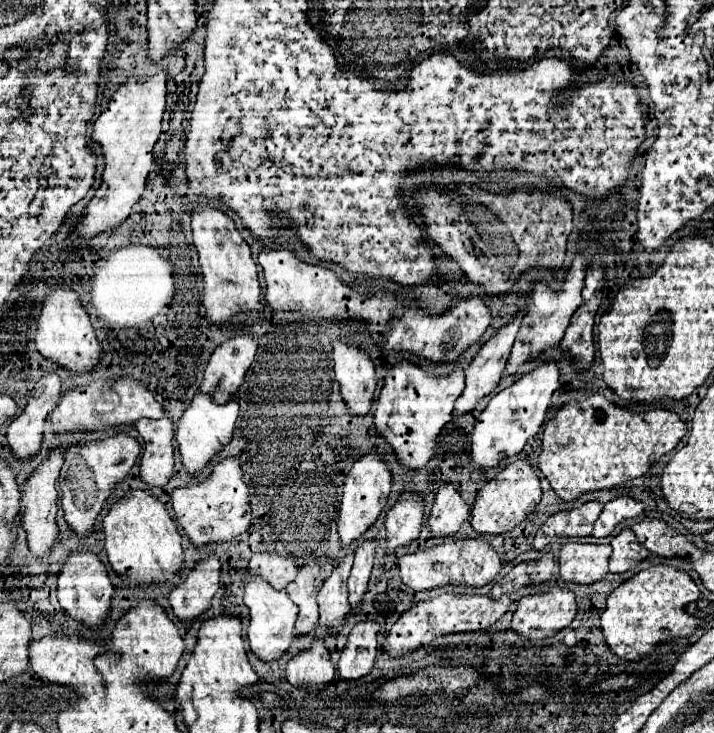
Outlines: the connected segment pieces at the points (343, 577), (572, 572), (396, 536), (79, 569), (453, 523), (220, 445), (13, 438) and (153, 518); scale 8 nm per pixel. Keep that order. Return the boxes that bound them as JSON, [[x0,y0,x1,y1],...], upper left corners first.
[[317,554,353,634],[559,544,609,584],[385,492,425,556],[57,552,115,628],[427,484,469,538],[175,392,239,476],[7,374,61,460],[103,490,185,586]]

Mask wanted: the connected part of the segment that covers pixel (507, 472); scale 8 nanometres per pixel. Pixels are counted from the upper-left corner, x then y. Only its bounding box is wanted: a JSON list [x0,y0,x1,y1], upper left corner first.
[471,460,541,534]

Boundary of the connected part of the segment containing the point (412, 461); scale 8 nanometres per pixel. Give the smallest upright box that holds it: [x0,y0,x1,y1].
[373,362,465,470]

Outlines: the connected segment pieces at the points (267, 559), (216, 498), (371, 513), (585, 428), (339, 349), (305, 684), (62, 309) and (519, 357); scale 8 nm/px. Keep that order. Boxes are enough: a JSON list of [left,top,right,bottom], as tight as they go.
[[247,552,297,590],[171,458,251,548],[337,454,391,548],[537,392,685,502],[333,342,375,416],[287,638,335,692],[35,282,103,374],[503,254,585,376]]

